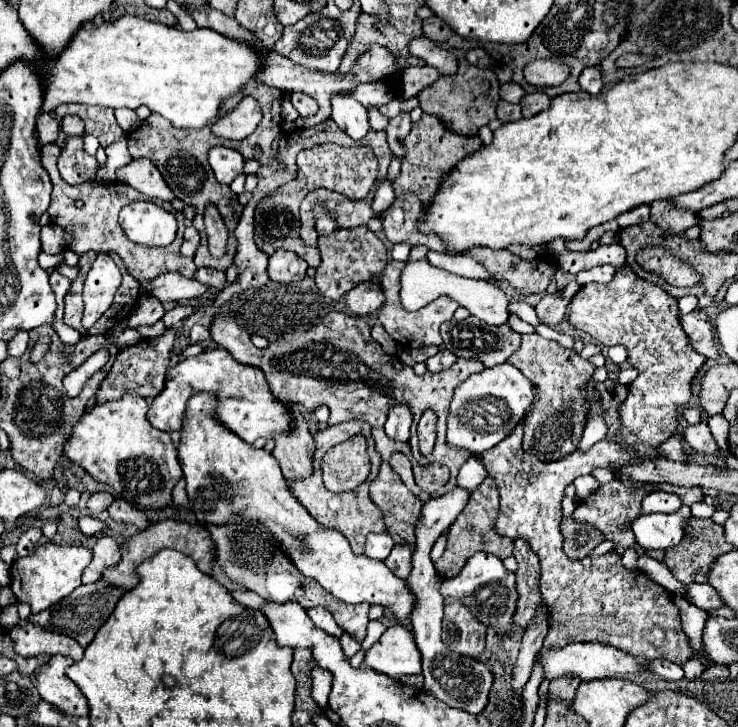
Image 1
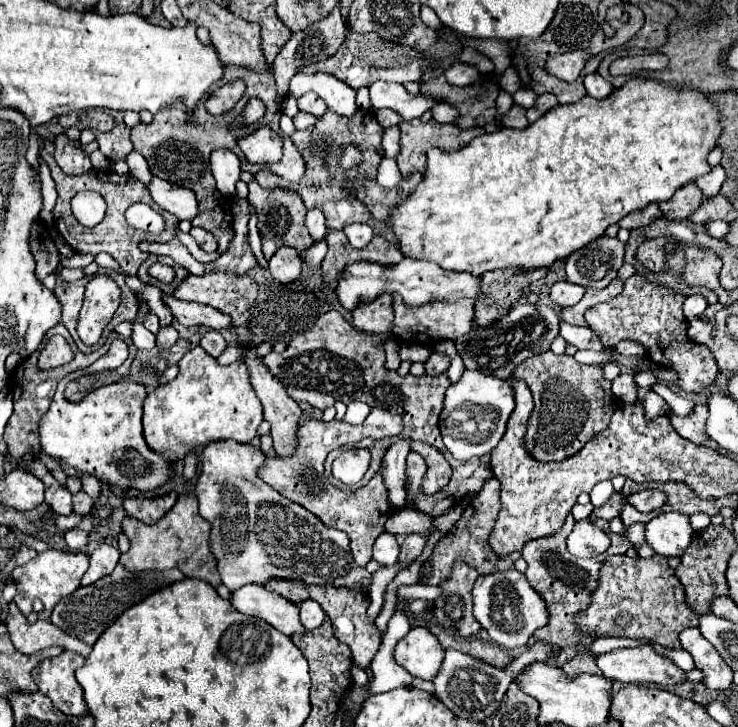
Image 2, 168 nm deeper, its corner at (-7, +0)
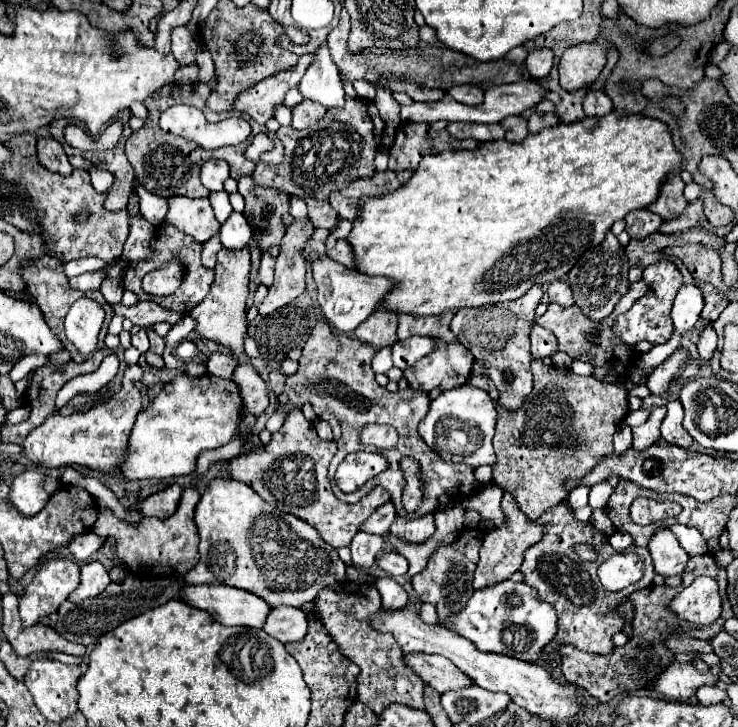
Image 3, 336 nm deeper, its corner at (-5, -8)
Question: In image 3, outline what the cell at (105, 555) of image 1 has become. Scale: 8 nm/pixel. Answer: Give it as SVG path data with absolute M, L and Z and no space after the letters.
M88 562L80 568L80 572L82 572L80 576L82 580L80 586L68 596L70 602L82 602L86 598L94 598L100 592L104 592L104 588L110 584L108 572L100 562Z

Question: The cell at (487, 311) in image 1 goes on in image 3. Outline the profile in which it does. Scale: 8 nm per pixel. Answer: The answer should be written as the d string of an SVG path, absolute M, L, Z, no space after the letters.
M304 248L302 254L310 262L312 276L314 276L316 288L318 288L318 304L320 304L324 316L336 330L340 330L344 334L350 334L358 324L362 324L374 312L374 308L380 304L380 298L384 298L384 294L388 290L392 290L392 280L388 280L388 278L356 274L356 270L336 264L326 254L310 250L310 248Z

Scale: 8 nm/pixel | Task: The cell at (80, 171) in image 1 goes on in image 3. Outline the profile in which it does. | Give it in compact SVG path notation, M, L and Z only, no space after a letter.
M40 138L38 140L38 160L50 172L58 172L62 176L68 176L74 170L72 164L68 162L68 156L66 156L62 144L56 142L54 138Z

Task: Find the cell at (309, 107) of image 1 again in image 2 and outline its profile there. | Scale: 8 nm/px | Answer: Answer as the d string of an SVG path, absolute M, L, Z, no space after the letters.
M308 92L308 94L300 96L300 98L298 98L298 108L300 108L302 112L314 114L316 118L320 118L320 116L326 112L324 100L322 100L318 94L314 94L314 92Z

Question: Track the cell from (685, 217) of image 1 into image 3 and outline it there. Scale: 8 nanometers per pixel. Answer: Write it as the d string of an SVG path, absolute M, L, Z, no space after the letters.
M668 174L662 188L660 188L660 194L656 198L656 202L652 202L648 206L650 212L656 212L662 220L672 220L676 216L680 216L684 212L684 208L688 206L682 190L684 190L684 182L678 174Z

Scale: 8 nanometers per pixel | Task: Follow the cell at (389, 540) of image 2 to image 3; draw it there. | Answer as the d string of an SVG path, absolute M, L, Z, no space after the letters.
M396 552L382 554L380 558L376 558L376 564L390 576L402 576L408 572L408 560Z

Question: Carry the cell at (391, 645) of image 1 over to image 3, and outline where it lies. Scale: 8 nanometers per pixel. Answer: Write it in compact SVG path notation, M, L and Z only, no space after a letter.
M408 654L406 662L410 666L414 666L416 674L420 674L424 684L430 684L440 694L444 694L448 690L462 690L462 688L468 688L474 684L464 672L456 670L456 666L452 662L448 662L446 658L440 658L440 656Z

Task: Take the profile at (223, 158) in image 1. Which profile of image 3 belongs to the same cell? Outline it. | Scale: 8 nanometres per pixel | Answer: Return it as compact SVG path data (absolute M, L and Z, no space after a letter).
M208 160L200 170L200 182L212 192L224 190L222 184L228 176L230 176L230 166L224 160Z

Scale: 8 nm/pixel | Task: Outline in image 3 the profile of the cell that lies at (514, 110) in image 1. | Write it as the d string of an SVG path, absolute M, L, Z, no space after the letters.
M508 116L502 122L502 128L506 130L506 140L508 142L522 142L528 136L528 128L526 128L526 120L522 116Z

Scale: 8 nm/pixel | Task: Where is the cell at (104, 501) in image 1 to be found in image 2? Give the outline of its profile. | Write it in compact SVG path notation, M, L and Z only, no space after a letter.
M78 492L74 498L72 498L72 502L74 502L74 514L78 514L78 516L86 516L86 514L92 514L92 504L94 504L94 500L86 494L86 492Z

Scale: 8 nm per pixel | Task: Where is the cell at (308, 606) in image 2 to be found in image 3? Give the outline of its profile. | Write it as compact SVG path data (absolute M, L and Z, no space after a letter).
M288 606L272 608L270 614L266 616L262 630L266 634L270 634L272 638L280 640L282 644L298 642L306 636L306 630L308 630L306 614L302 608L292 608L292 606L290 608Z

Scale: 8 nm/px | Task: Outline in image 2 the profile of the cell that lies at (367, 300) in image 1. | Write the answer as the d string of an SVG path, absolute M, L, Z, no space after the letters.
M380 294L376 300L358 304L352 312L352 324L358 330L372 332L372 334L390 334L392 328L392 296Z

